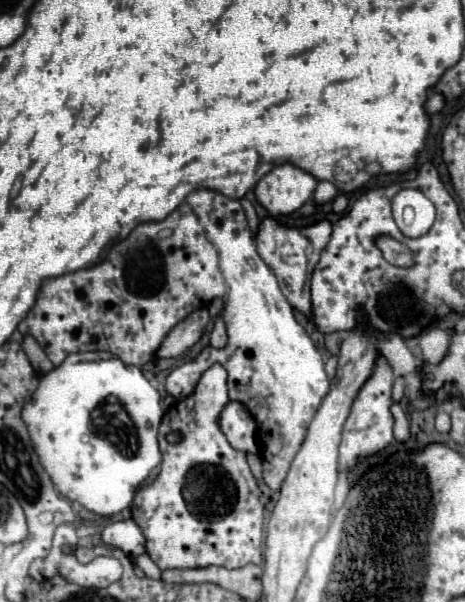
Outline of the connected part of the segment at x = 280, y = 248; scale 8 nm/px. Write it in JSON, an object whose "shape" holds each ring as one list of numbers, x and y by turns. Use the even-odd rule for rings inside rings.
{"shape":[[272,218,262,220,260,232,258,232,258,238,256,238,258,254,262,256,262,260,270,266,270,270,272,270,274,276,278,278,278,284,280,284,280,288,282,288,282,294,288,298,288,302,292,304,293,308,304,312,304,315,310,317,312,303,309,283,311,278,306,278,306,264,308,264,308,270,312,271,320,259,322,250,318,250,318,254,316,254,316,252,312,252,312,250,314,250,312,244,306,249,308,244,310,244,308,238,304,238,304,236,300,234,300,230,296,230,296,228,284,228,282,224,278,224,278,222,272,220]]}

